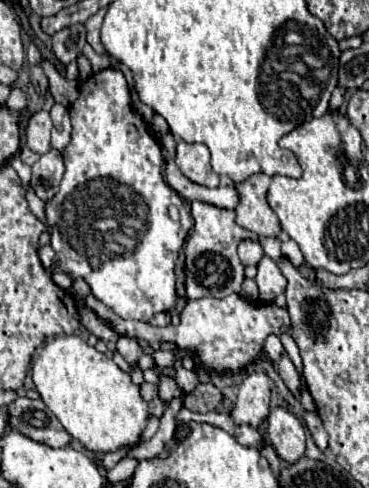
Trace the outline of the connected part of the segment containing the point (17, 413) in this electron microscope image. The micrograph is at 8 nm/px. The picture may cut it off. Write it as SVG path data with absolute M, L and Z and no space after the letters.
M18 397L6 407L6 413L10 413L10 427L26 433L26 437L42 441L50 447L70 445L70 433L62 427L58 417L50 413L42 399Z

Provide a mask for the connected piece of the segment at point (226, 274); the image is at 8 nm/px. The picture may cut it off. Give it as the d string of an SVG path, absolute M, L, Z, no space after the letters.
M192 201L194 229L190 231L184 253L186 253L186 299L214 297L224 299L230 293L240 293L244 283L244 265L236 255L236 247L244 239L258 237L248 229L242 229L234 223L234 211L218 209L210 203Z

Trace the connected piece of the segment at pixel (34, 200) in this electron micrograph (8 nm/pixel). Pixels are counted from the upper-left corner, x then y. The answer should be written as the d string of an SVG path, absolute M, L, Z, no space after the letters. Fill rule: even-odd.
M32 189L26 193L26 197L28 197L28 205L30 205L30 211L46 225L46 231L50 231L50 227L48 227L48 223L46 223L46 211L44 211L44 207L46 207L46 203L42 201L42 199L38 199L34 193L32 193Z

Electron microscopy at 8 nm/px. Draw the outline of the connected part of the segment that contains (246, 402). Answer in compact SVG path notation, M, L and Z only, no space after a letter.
M264 371L248 373L240 383L240 391L232 409L234 421L238 425L248 423L252 427L258 427L268 417L272 389L274 389L274 383L268 377L268 373Z

